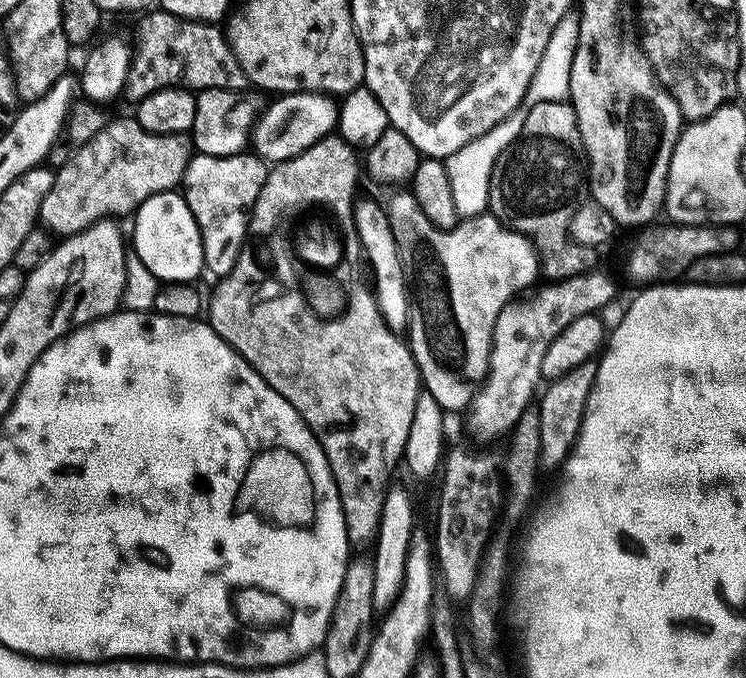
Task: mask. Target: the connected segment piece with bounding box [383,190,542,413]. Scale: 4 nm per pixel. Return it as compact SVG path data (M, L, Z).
M396 190L388 202L383 205L384 213L388 216L389 228L394 236L394 246L398 252L398 258L402 264L402 278L404 279L404 289L408 295L408 303L406 311L408 311L408 336L406 335L406 343L412 350L412 356L416 359L416 365L420 371L420 383L423 391L427 395L434 398L434 402L438 402L438 406L447 410L449 413L456 412L459 408L467 409L476 397L478 386L484 383L484 378L488 374L488 359L492 353L492 335L494 334L494 326L498 322L498 314L507 306L513 298L519 294L523 288L528 288L536 280L536 275L541 275L540 258L535 248L532 247L532 241L520 232L514 231L512 228L506 228L501 224L497 216L485 214L483 216L469 216L461 219L460 223L454 225L453 228L439 228L430 222L430 218L426 218L426 214L422 214L422 210L418 206L418 202L412 196L411 191Z

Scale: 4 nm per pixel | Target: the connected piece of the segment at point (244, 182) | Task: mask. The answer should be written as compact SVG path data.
M196 154L189 159L186 170L184 171L184 179L182 181L182 195L185 202L187 202L190 206L190 214L194 214L194 222L200 231L200 237L202 238L202 250L204 251L205 269L207 269L209 273L212 271L214 274L213 277L219 278L225 276L226 274L230 274L230 270L234 270L234 262L238 259L238 257L240 257L240 251L246 246L247 240L244 239L249 239L250 233L248 231L248 222L250 219L250 213L252 209L256 207L256 199L262 190L262 186L266 182L268 169L269 165L254 154L237 154L234 156L201 156Z

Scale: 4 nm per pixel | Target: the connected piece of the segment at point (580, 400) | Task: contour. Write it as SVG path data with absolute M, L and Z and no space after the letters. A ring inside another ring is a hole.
M589 362L578 366L558 380L553 380L539 393L540 410L539 419L539 443L538 464L542 469L556 468L568 459L571 451L576 446L576 438L580 434L580 427L584 421L584 411L588 405L588 399L592 393L592 383L596 380L596 364Z

